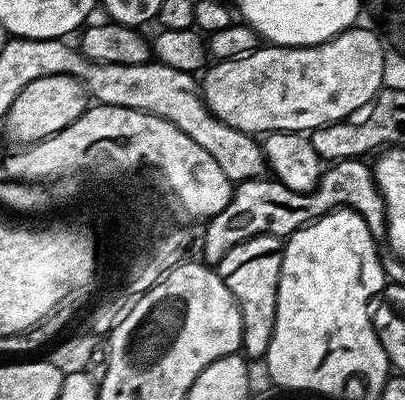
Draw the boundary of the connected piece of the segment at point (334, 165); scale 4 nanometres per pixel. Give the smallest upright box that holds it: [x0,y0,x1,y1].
[200,158,386,265]

